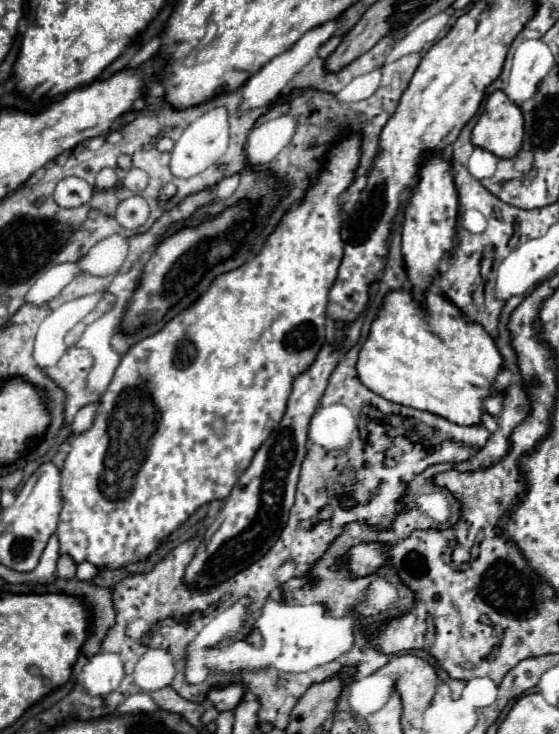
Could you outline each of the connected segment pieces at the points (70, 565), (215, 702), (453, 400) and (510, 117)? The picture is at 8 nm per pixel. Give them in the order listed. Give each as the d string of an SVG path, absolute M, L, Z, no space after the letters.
M61 555L57 561L57 575L65 580L73 579L76 575L76 563L68 555Z
M229 683L225 687L211 687L207 693L207 699L219 711L227 711L227 709L233 709L243 699L243 693L245 693L243 683Z
M403 289L391 291L385 297L379 317L373 321L369 337L357 361L359 379L373 393L385 397L387 401L445 417L447 421L463 427L481 423L481 417L485 413L485 401L493 395L495 379L501 369L503 369L503 355L499 353L493 337L479 323L469 323L463 317L463 313L459 313L457 319L457 307L433 291L425 293L425 309L423 309L413 299L413 295Z
M503 91L491 93L473 129L471 143L501 159L511 159L521 149L521 139L523 113L519 105L509 101Z

